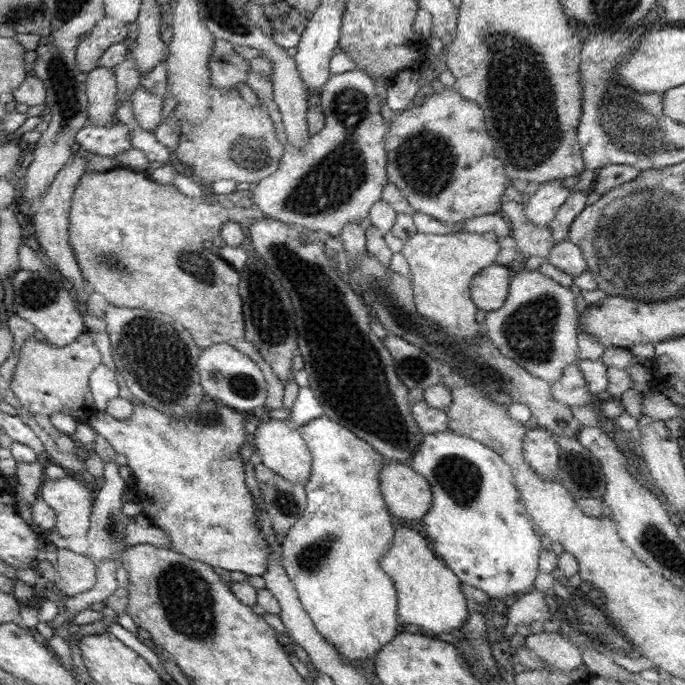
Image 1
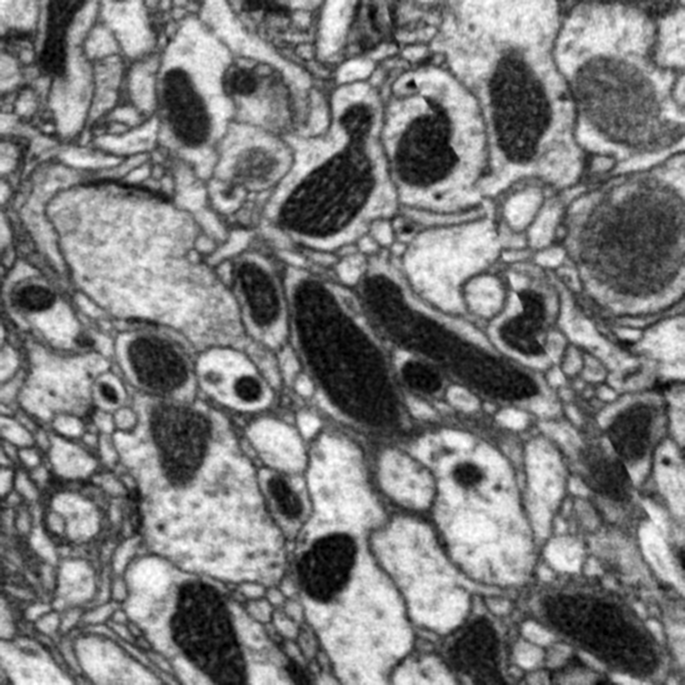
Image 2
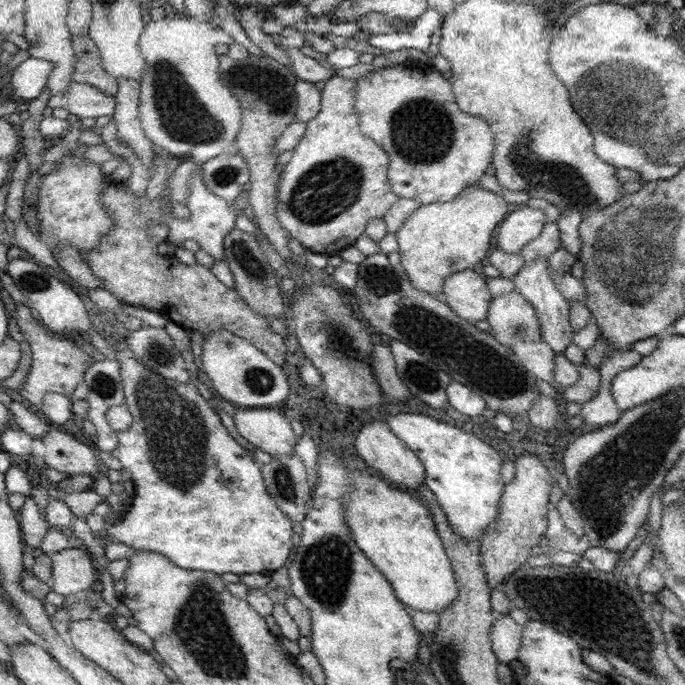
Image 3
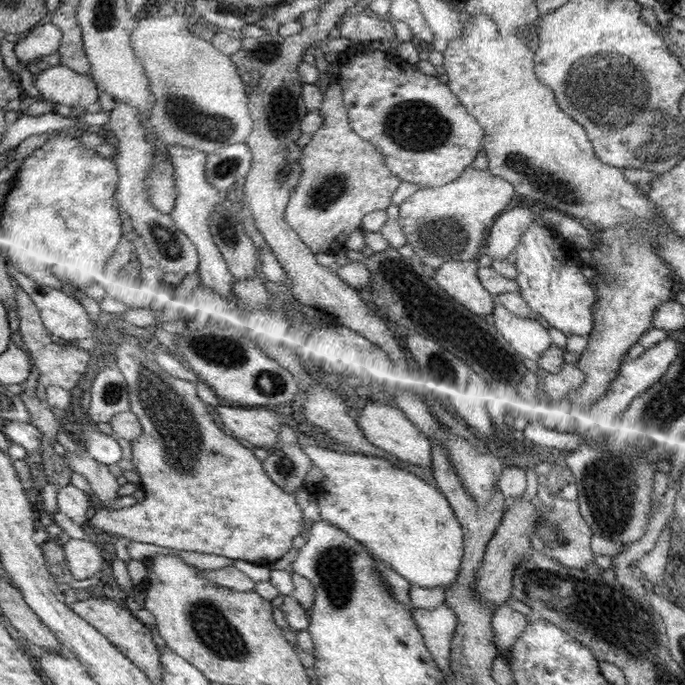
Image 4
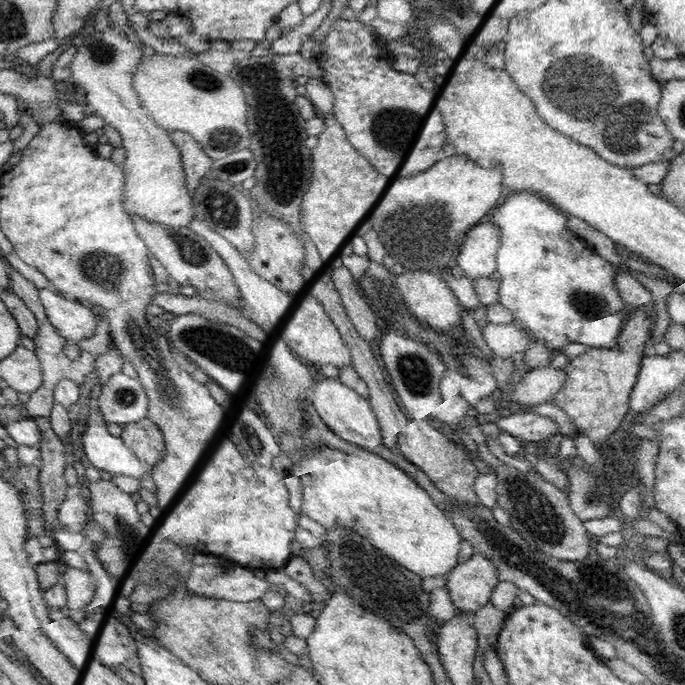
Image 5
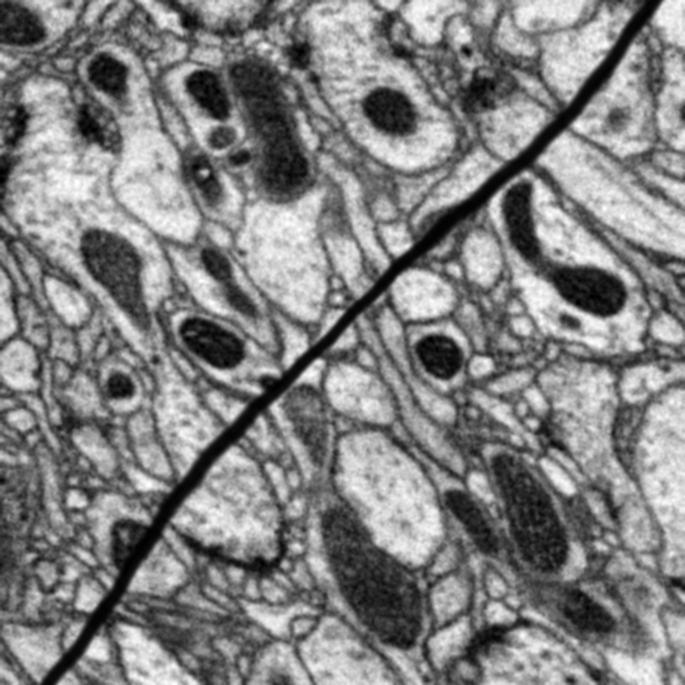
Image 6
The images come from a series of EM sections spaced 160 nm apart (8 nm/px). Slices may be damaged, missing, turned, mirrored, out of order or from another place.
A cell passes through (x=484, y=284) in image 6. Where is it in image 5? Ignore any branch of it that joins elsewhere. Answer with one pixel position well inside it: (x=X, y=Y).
(x=477, y=259)

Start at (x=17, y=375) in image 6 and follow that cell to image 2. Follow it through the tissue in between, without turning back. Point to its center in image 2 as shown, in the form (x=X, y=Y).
(x=0, y=370)

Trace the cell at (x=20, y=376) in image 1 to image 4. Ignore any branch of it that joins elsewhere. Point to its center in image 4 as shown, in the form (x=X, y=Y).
(x=61, y=367)

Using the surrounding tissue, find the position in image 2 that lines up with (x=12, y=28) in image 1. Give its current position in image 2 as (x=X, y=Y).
(x=17, y=36)

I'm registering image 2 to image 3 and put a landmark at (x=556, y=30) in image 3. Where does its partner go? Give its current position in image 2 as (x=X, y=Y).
(x=549, y=16)

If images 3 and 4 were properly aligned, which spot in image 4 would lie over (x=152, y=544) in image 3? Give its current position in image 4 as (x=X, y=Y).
(x=158, y=534)

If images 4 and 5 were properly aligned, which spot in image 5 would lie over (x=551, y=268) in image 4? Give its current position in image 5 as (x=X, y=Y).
(x=545, y=271)

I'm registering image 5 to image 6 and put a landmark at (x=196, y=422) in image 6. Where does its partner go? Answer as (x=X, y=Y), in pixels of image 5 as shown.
(x=201, y=422)

